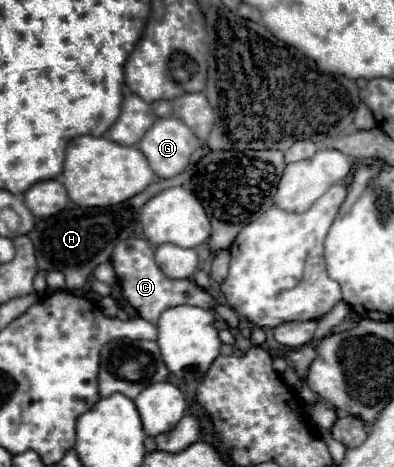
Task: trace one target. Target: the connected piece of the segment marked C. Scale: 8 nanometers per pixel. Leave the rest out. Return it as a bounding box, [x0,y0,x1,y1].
[111,239,215,325]

